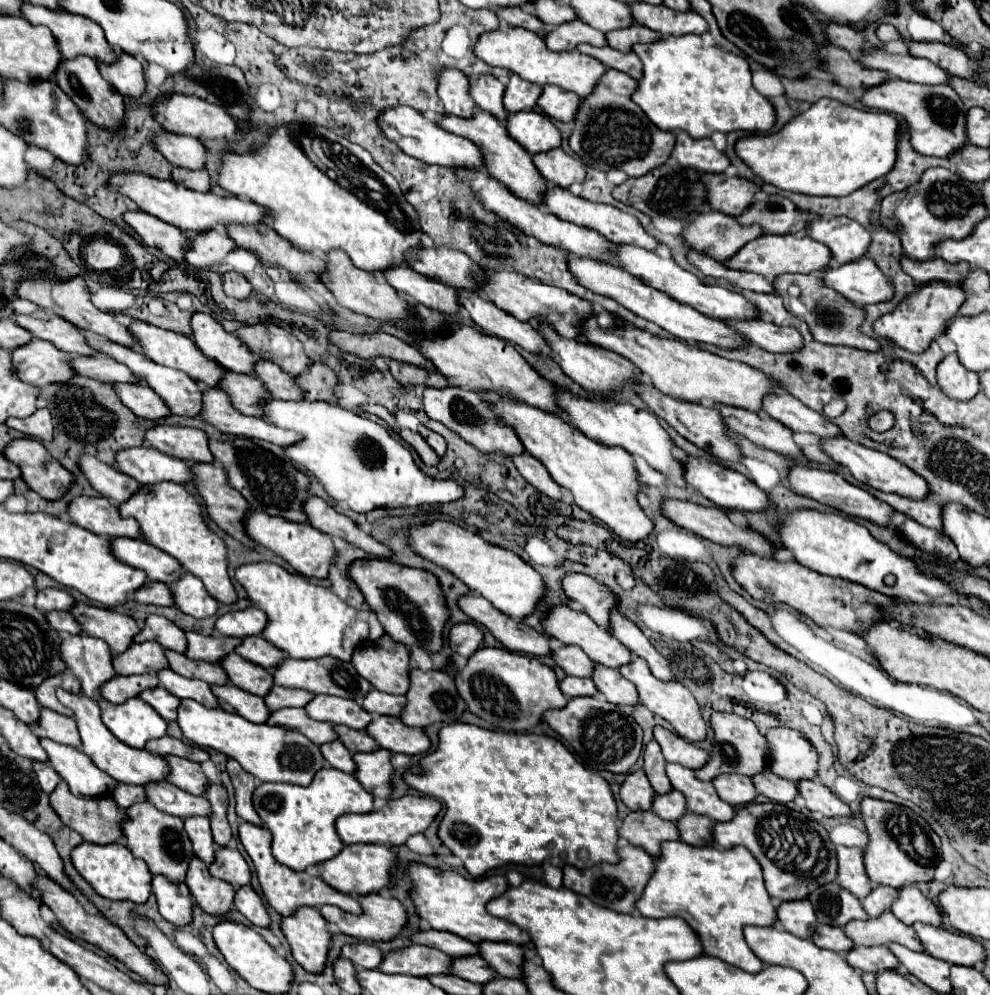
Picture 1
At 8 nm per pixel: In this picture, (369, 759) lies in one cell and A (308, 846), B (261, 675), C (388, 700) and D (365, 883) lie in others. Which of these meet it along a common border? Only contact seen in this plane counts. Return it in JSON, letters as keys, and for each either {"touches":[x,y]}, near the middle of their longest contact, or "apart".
{"A":{"touches":[361,785]},"B":"apart","C":"apart","D":"apart"}

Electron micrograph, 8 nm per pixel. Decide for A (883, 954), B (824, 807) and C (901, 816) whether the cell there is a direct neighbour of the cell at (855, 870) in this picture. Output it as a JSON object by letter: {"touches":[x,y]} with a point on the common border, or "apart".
{"A":"apart","B":"apart","C":{"touches":[865,870]}}

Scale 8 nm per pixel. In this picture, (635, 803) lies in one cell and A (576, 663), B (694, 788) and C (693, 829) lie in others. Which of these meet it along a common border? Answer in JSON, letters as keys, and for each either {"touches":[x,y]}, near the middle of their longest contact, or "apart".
{"A":"apart","B":"apart","C":"apart"}

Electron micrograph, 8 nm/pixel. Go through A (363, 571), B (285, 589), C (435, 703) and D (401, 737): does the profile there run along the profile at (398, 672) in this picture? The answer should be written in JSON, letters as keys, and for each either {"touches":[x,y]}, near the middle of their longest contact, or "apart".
{"A":{"touches":[397,640]},"B":{"touches":[354,649]},"C":{"touches":[408,680]},"D":"apart"}

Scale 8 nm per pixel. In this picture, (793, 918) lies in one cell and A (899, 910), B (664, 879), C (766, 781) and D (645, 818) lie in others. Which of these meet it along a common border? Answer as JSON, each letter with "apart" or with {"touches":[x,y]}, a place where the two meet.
{"A":"apart","B":{"touches":[775,913]},"C":"apart","D":"apart"}

